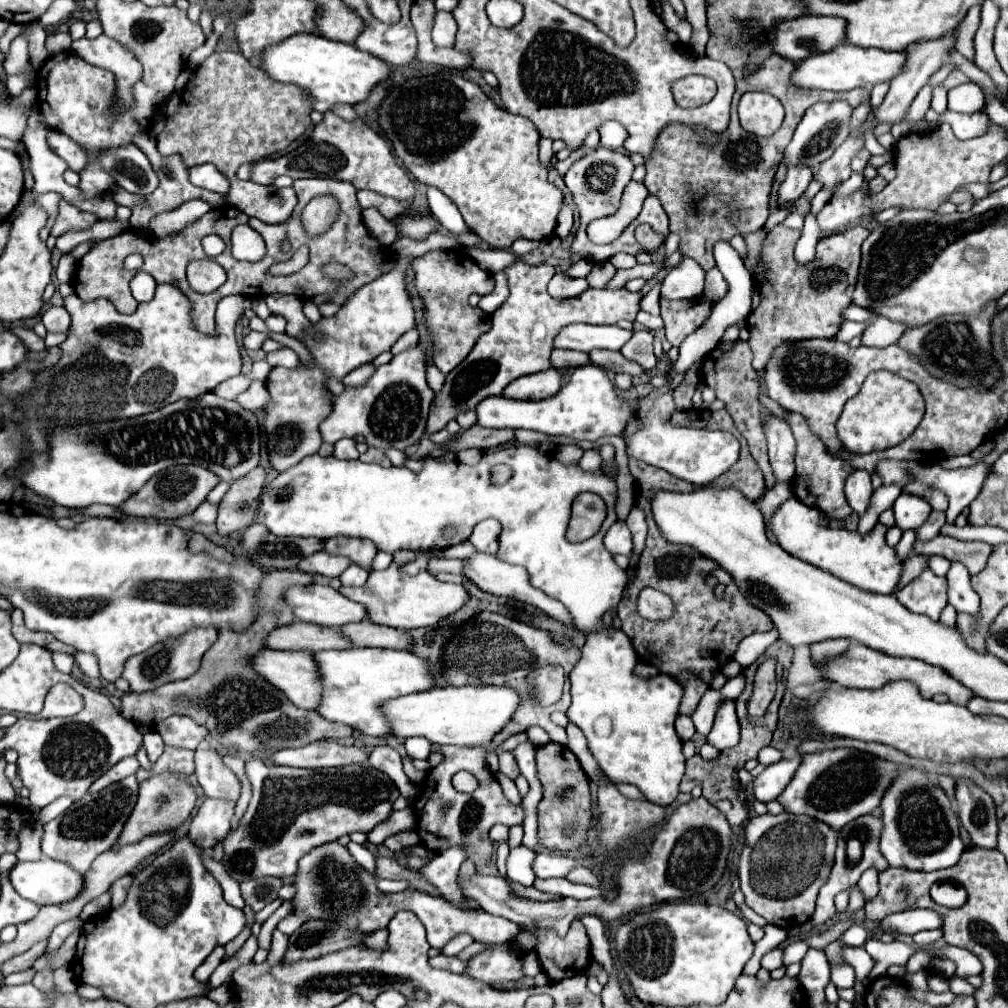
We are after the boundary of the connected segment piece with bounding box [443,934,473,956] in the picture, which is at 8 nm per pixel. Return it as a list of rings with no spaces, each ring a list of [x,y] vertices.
[[[469,934],[455,936],[455,938],[443,948],[443,952],[445,952],[445,956],[457,956],[457,954],[459,954],[463,948],[467,948],[471,942],[473,942],[473,938],[471,938]]]

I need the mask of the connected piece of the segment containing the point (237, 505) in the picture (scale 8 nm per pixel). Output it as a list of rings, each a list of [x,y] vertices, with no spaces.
[[[257,466],[255,470],[247,472],[245,476],[231,484],[229,492],[219,502],[217,534],[229,536],[233,532],[241,532],[243,528],[255,522],[263,482],[265,470]]]

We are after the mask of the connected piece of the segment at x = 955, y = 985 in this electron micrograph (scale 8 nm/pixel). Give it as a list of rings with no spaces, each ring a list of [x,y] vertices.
[[[949,978],[949,986],[951,986],[951,992],[953,994],[965,994],[965,996],[975,996],[975,988],[967,982],[967,980],[961,980],[961,978]]]

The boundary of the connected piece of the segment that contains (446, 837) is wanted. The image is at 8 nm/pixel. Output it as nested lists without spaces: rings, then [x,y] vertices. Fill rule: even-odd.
[[[435,746],[431,750],[439,750],[445,756],[445,762],[439,764],[435,770],[431,770],[425,778],[425,794],[423,802],[415,802],[413,810],[417,814],[417,832],[429,836],[433,842],[423,842],[429,850],[445,850],[453,844],[465,844],[469,848],[467,858],[475,864],[485,864],[493,852],[493,844],[487,838],[487,832],[493,824],[523,824],[525,810],[523,804],[511,804],[499,786],[499,782],[491,776],[487,768],[487,752],[489,748],[457,748],[457,746]],[[467,770],[477,776],[481,786],[473,794],[457,792],[451,786],[451,778],[455,772]]]

